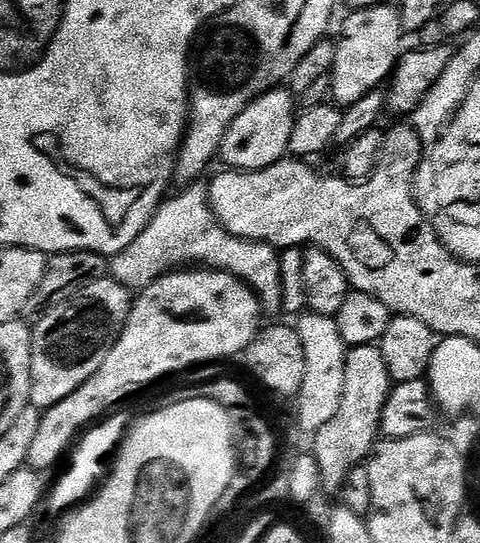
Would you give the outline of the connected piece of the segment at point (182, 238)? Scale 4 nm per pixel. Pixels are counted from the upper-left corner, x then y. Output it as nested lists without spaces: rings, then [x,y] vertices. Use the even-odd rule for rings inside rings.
[[[194,183],[184,186],[180,191],[182,193],[174,192],[166,196],[154,211],[147,227],[122,253],[112,254],[109,262],[112,280],[127,290],[140,291],[166,273],[182,267],[208,267],[218,273],[229,273],[232,277],[237,277],[257,296],[257,302],[266,318],[280,318],[281,253],[274,245],[248,241],[226,231],[217,222],[213,209],[209,206],[208,184]]]

